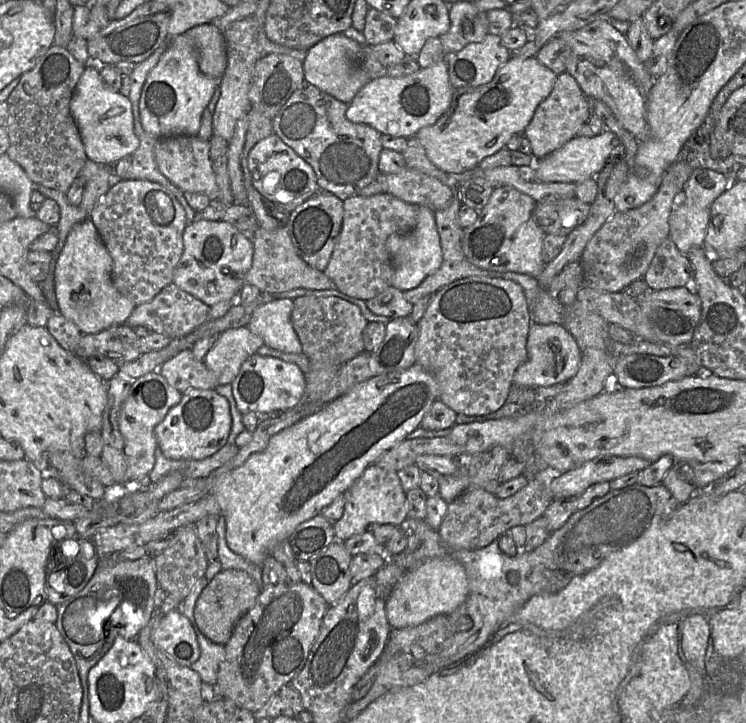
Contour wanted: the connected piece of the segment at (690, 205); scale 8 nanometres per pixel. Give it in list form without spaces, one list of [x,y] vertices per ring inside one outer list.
[[[696,168],[682,192],[676,196],[676,205],[669,216],[669,237],[683,254],[693,247],[703,247],[710,222],[711,205],[729,187],[730,179],[714,170]]]

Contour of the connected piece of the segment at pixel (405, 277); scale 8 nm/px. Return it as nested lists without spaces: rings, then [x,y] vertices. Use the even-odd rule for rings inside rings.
[[[419,206],[416,224],[409,232],[391,234],[386,248],[394,266],[392,287],[401,291],[413,289],[429,275],[436,272],[442,263],[442,250],[435,222],[435,212],[426,206]]]

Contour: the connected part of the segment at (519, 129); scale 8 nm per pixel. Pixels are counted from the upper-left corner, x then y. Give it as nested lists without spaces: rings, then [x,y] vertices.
[[[512,57],[495,73],[488,84],[479,87],[455,89],[450,105],[431,126],[420,129],[415,137],[425,150],[428,159],[446,174],[459,174],[475,168],[480,162],[500,149],[514,135],[523,133],[537,106],[551,93],[557,75],[535,57]]]

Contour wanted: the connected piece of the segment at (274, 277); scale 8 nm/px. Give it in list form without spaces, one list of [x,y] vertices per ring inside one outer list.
[[[286,226],[274,230],[257,227],[253,234],[253,261],[245,276],[245,284],[256,286],[261,292],[282,293],[294,289],[335,289],[333,281],[324,273],[308,265],[297,253]]]

